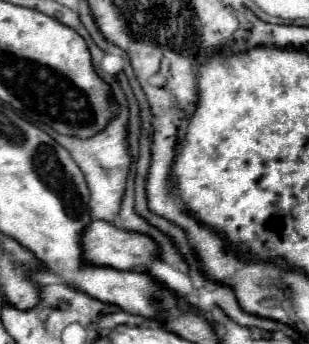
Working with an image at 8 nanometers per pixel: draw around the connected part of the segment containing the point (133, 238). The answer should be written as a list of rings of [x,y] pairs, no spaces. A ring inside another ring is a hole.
[[[91,220],[81,232],[81,256],[83,256],[83,262],[89,266],[111,266],[115,270],[147,268],[149,260],[157,256],[157,246],[149,236],[121,230],[111,222]]]

